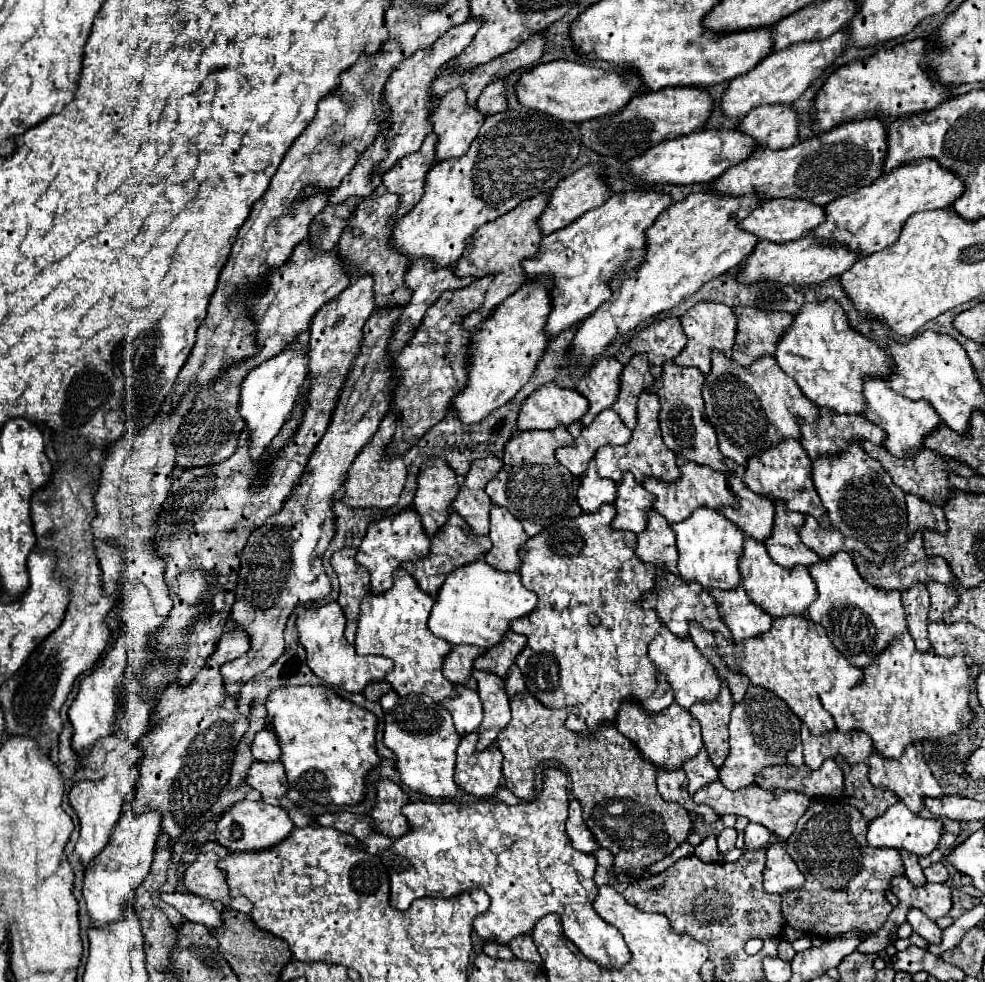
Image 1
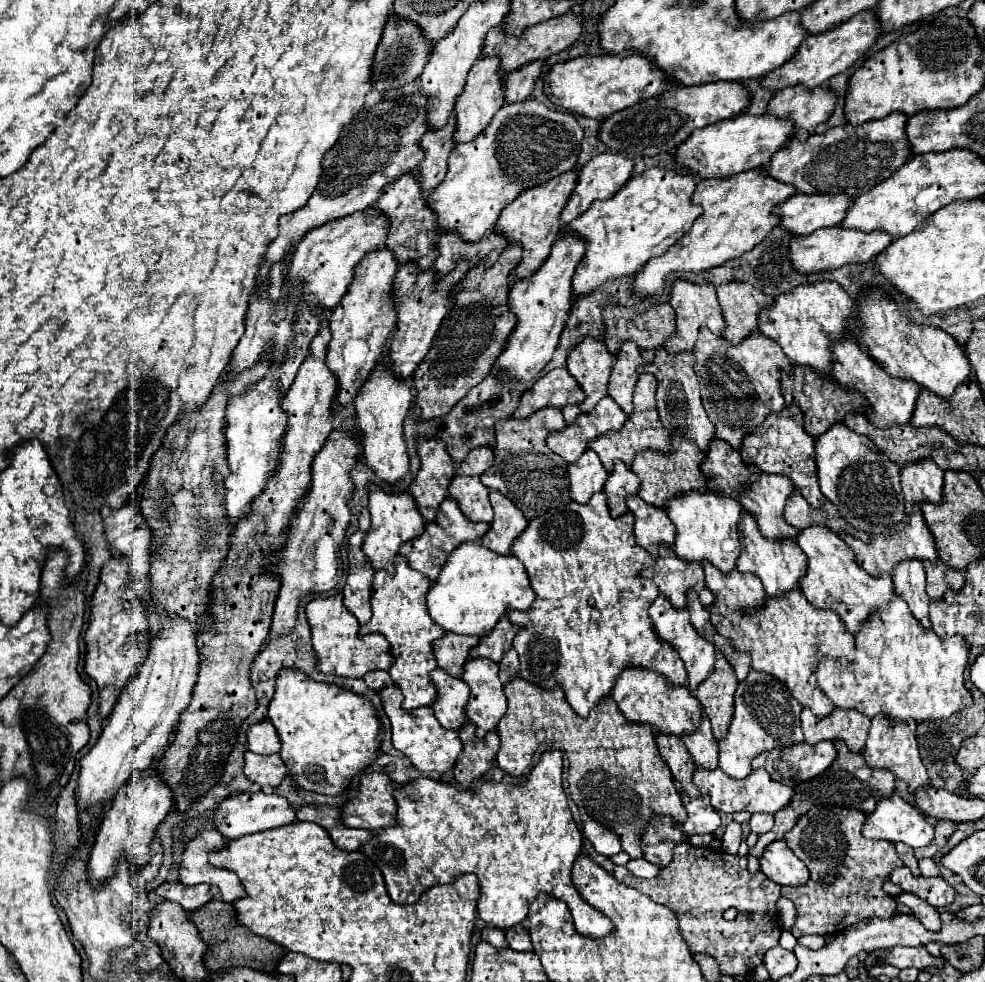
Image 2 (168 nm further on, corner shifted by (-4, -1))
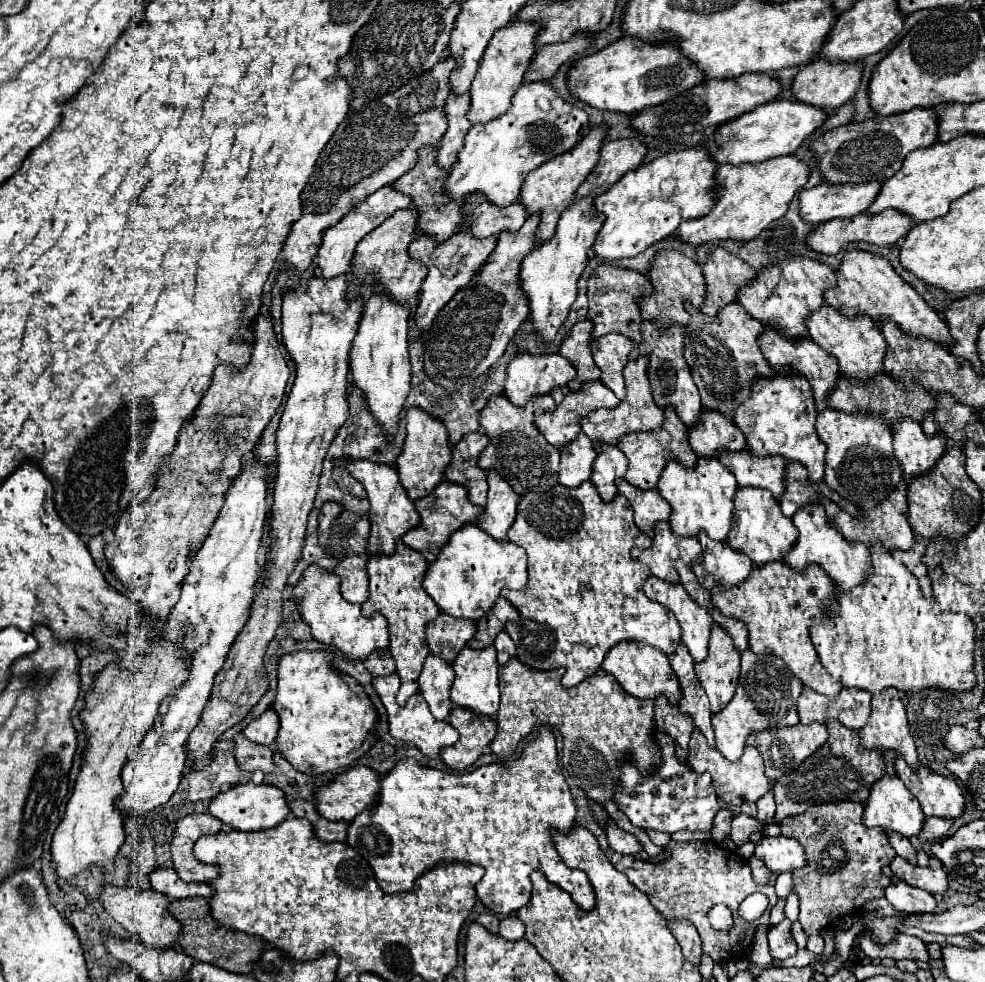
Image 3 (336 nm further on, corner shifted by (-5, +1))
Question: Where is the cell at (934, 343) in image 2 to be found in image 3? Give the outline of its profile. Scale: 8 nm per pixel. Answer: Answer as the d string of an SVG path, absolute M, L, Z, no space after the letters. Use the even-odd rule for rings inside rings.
M849 249L843 255L841 265L837 269L835 287L831 287L827 291L827 295L823 295L823 297L825 297L827 305L839 309L847 317L865 313L871 319L875 319L875 323L889 317L907 335L923 335L923 337L933 339L935 343L947 343L947 323L939 317L937 311L933 311L927 305L927 301L909 283L905 283L897 275L893 265L881 255L861 251L861 249Z

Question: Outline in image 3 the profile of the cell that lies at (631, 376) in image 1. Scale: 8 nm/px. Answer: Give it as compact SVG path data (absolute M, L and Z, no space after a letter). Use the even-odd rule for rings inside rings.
M609 333L599 339L591 339L591 351L595 365L601 369L601 383L607 385L619 401L623 401L623 363L627 363L629 353L633 351L633 341L621 333Z

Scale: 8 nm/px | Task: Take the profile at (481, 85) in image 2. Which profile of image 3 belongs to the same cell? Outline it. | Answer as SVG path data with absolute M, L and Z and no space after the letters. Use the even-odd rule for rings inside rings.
M515 19L515 21L507 23L505 27L501 27L499 31L495 31L495 35L483 55L479 75L473 79L471 89L469 89L471 111L467 117L471 117L473 123L487 123L487 121L503 115L509 109L517 87L523 83L523 75L529 69L531 59L535 57L535 51L537 51L535 41L537 41L539 29L541 27L533 21Z

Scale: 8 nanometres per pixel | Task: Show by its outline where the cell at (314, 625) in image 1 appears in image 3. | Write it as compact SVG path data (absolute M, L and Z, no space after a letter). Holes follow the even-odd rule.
M319 565L307 567L301 577L301 585L295 587L295 595L301 601L301 617L311 627L313 637L319 643L335 645L349 659L367 659L373 651L389 647L387 619L383 619L381 613L373 613L371 617L363 617L361 605L349 603L341 597L339 577L335 573L319 567Z

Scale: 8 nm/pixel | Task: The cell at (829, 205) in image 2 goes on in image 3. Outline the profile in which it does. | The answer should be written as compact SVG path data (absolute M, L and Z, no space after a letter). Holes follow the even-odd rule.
M867 181L855 185L821 183L799 193L801 215L807 223L825 223L835 217L849 217L865 213L881 191L881 181Z

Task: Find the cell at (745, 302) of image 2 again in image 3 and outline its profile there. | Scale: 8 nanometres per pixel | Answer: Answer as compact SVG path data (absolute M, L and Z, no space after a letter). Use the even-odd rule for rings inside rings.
M723 247L711 249L711 255L705 263L701 263L701 269L707 285L701 313L707 317L715 317L715 311L719 307L737 299L737 289L741 285L755 279L755 269Z

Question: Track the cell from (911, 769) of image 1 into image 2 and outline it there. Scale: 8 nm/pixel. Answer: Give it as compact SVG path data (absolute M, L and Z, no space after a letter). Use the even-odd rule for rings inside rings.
M874 717L870 733L868 733L866 747L864 747L864 759L866 759L866 765L870 769L892 771L896 779L902 779L908 785L910 793L916 793L918 787L932 783L926 767L922 765L916 735L910 729L910 725L886 725L886 721L882 721L882 717Z

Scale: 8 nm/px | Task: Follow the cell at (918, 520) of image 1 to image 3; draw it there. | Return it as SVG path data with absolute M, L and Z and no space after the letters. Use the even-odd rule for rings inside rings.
M911 417L899 419L899 423L891 427L891 433L895 457L901 461L907 481L915 475L921 475L923 471L929 471L947 451L947 437L943 433L927 437L923 427Z

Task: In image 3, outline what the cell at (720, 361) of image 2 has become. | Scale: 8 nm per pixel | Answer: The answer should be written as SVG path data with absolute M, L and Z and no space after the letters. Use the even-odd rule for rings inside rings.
M733 301L733 303L727 303L727 305L719 307L719 311L717 311L717 315L715 315L715 317L707 317L707 315L703 315L699 309L691 307L689 303L687 303L687 307L689 307L689 313L691 313L691 321L687 323L685 333L683 333L683 337L685 337L685 339L683 339L683 341L685 341L683 351L685 351L685 361L687 361L689 369L691 369L693 381L695 381L695 385L697 385L699 393L701 393L703 407L705 407L705 409L715 409L715 411L721 411L721 413L725 413L725 415L733 415L733 413L735 413L735 407L737 407L743 399L747 399L747 395L749 395L749 385L753 383L753 379L757 379L757 377L753 377L753 375L755 375L755 373L759 373L761 377L767 377L767 375L771 375L771 373L773 373L773 371L771 371L771 367L769 367L769 363L767 363L767 359L763 357L763 353L761 353L761 349L759 349L759 343L757 343L757 335L763 331L763 323L759 323L755 317L747 315L747 311L741 307L741 303L739 303L739 301Z

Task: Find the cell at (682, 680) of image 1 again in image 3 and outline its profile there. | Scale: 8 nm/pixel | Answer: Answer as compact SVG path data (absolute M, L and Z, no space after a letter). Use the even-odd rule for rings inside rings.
M649 575L643 583L643 591L651 601L663 603L669 611L675 613L681 625L681 639L687 645L689 653L695 661L703 661L707 657L707 643L713 619L707 607L697 605L691 595L683 589L681 583L667 583Z

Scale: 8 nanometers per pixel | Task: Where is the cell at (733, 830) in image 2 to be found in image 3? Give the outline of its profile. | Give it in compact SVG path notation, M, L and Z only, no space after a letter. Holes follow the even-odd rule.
M739 813L739 815L733 817L733 823L731 823L731 839L739 847L739 845L743 845L743 843L749 841L751 833L755 833L755 831L763 833L763 829L765 829L763 823L759 823L757 819L753 819L749 815Z

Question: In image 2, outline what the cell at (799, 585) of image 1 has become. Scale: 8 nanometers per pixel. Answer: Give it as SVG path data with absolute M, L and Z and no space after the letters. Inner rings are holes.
M746 511L742 513L738 529L740 529L742 553L736 561L736 569L740 573L756 575L762 581L768 597L778 599L778 597L784 597L786 593L790 593L794 589L800 589L800 579L806 575L806 555L802 553L798 543L794 543L794 541L782 541L782 543L766 541L758 533L758 525L754 525L754 517L750 517L750 513L746 513Z

